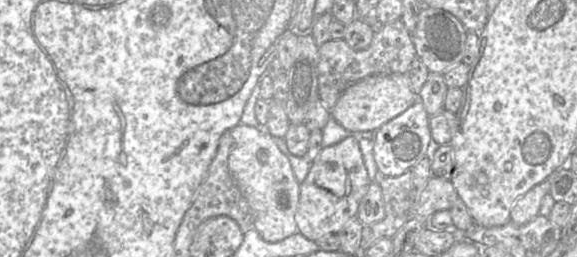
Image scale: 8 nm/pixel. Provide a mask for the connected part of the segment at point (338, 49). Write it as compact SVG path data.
M400 19L374 33L370 45L361 51L353 50L343 39L329 40L319 47L319 98L325 109L331 111L343 91L353 83L369 75L406 73L416 57L411 34Z

